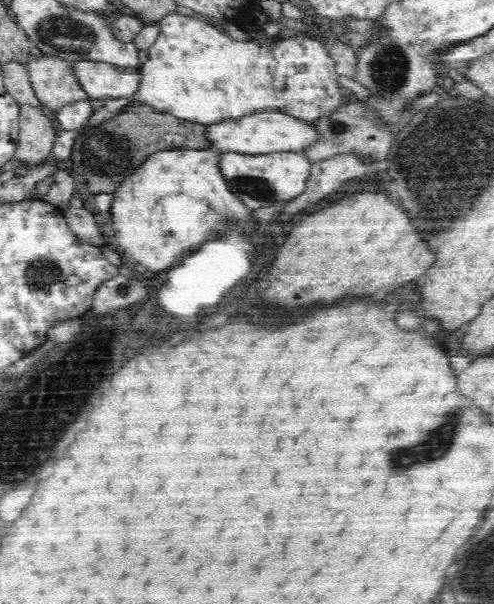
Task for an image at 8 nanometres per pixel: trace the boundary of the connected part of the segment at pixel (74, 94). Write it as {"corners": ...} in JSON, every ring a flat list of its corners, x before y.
{"corners":[[32,56,26,66,29,71,32,89,40,100,40,106,51,117,55,117,62,106,72,102,88,100,87,91,84,91,79,80,76,79,74,63,70,60,64,60,60,56,42,56,39,59]]}

